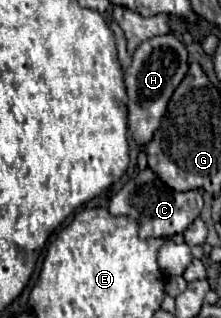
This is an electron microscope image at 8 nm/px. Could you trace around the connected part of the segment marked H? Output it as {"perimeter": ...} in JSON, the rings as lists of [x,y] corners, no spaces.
{"perimeter":[[[174,34],[152,36],[138,46],[138,50],[132,56],[132,64],[124,74],[124,84],[128,92],[128,126],[132,128],[132,136],[138,144],[148,144],[154,130],[160,126],[172,92],[182,82],[186,72],[188,52]]]}

